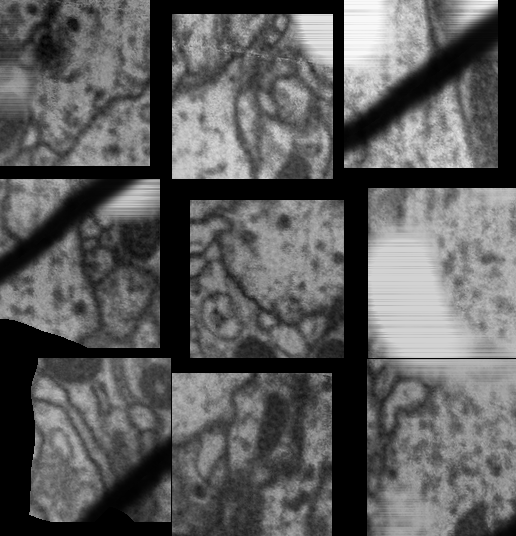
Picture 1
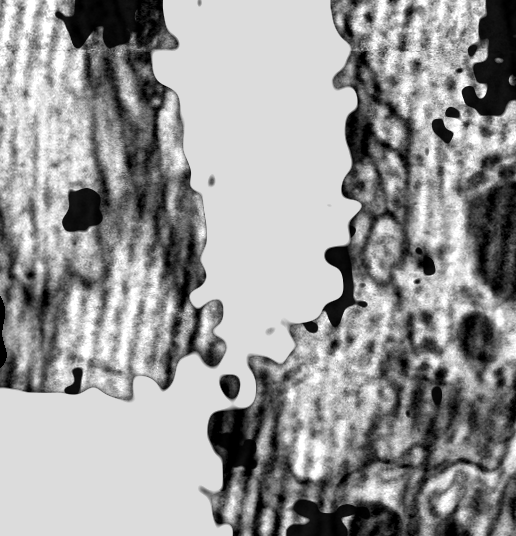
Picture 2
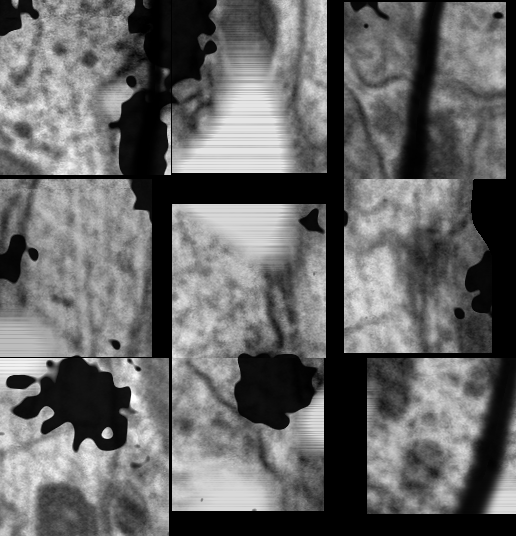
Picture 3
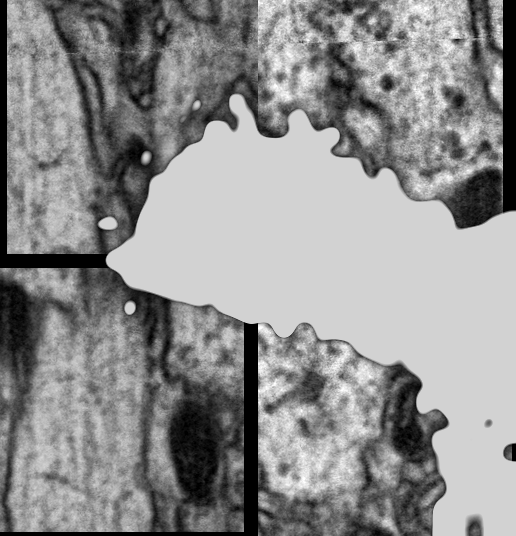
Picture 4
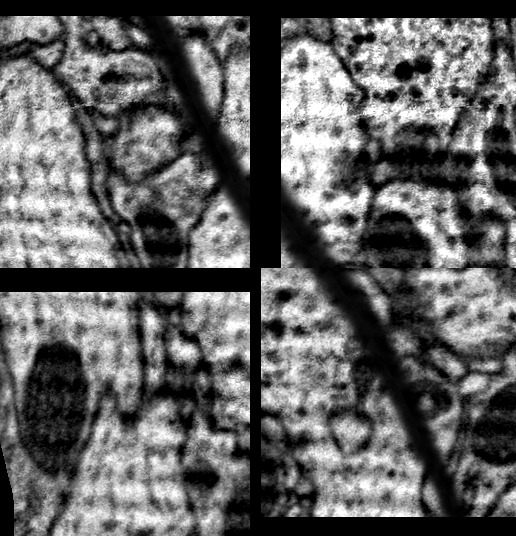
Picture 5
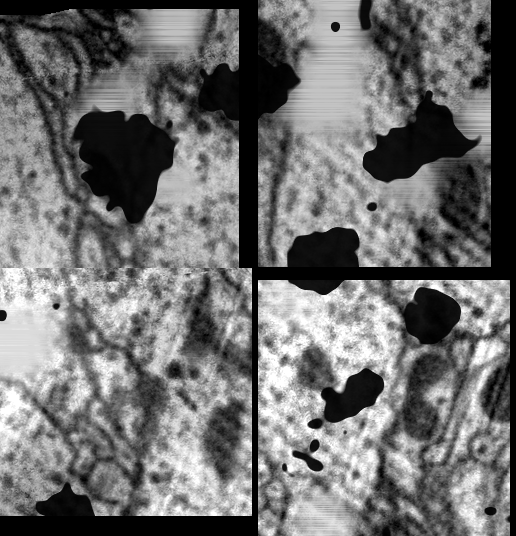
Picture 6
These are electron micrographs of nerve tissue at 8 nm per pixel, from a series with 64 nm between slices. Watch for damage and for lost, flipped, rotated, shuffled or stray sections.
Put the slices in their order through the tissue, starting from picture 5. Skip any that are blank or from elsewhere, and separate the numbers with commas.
5, 1, 6, 4, 3, 2

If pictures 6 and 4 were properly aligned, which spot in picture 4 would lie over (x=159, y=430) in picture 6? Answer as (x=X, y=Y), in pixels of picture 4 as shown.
(x=416, y=193)

